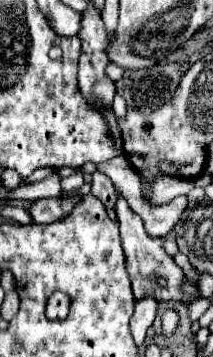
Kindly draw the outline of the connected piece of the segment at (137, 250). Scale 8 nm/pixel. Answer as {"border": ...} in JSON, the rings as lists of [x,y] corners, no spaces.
{"border":[[[121,195],[117,197],[115,213],[117,213],[119,227],[121,227],[121,245],[123,245],[127,273],[129,273],[129,279],[131,279],[131,285],[133,285],[135,299],[155,297],[157,301],[175,301],[175,303],[179,301],[181,305],[189,307],[189,303],[195,297],[183,293],[183,283],[187,283],[187,277],[185,277],[183,269],[163,251],[161,239],[151,239],[145,233],[143,221],[139,219],[139,215],[135,215],[135,211],[131,211],[131,207],[127,205],[127,201]]]}

